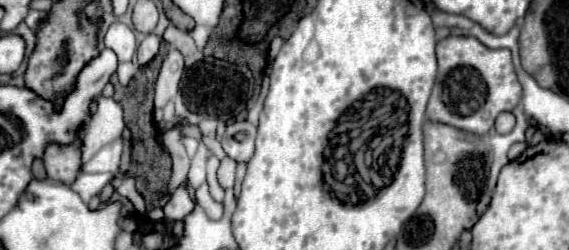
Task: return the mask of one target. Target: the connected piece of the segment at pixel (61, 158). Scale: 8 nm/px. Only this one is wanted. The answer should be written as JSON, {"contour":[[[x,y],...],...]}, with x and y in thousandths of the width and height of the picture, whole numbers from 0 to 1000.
{"contour":[[[142,492],[142,508],[135,516],[128,572],[121,572],[121,580],[90,572],[79,588],[76,652],[79,652],[79,684],[83,684],[86,724],[125,740],[135,716],[139,676],[142,676],[146,508],[149,508],[149,492]]]}

